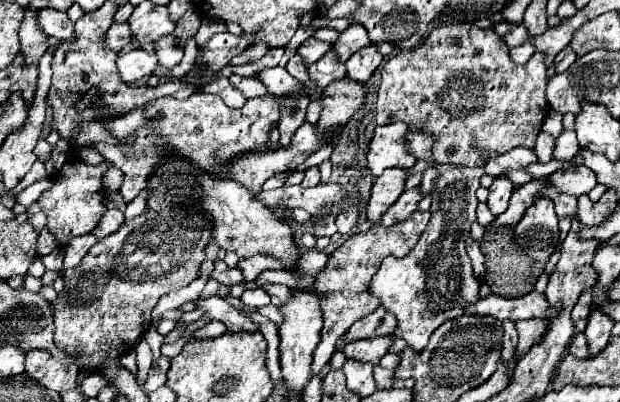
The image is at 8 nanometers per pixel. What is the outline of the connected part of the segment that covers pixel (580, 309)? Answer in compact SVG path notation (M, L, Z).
M587 289L587 291L581 293L577 305L575 305L573 311L571 311L571 319L575 321L575 333L583 333L585 327L587 327L587 317L589 317L589 313L591 313L591 309L589 309L587 303L593 303L593 301L591 301L591 289Z

